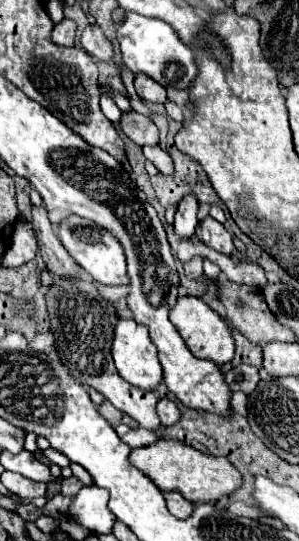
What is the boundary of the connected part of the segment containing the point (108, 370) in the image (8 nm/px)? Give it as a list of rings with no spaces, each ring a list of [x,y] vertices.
[[[84,272],[72,278],[56,278],[44,298],[50,318],[50,332],[56,338],[56,350],[70,374],[82,384],[88,384],[90,388],[98,390],[118,410],[132,416],[140,426],[148,430],[160,428],[156,416],[156,394],[138,390],[138,386],[130,386],[126,380],[120,378],[112,362],[110,348],[114,340],[114,328],[120,318],[114,304],[100,296],[100,290],[96,288],[94,280],[88,278]]]

